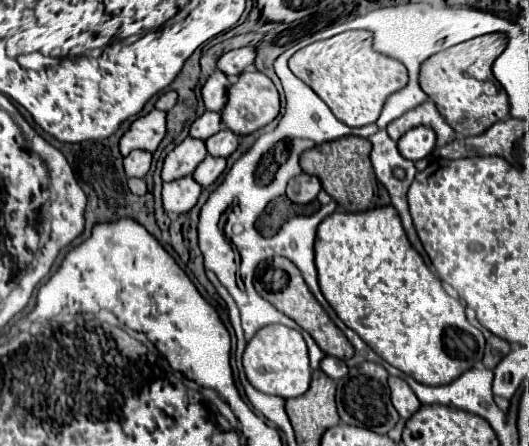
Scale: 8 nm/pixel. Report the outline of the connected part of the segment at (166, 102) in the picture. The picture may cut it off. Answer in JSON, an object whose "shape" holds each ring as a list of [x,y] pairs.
{"shape":[[[168,90],[168,92],[164,92],[164,94],[156,100],[154,108],[156,108],[156,110],[164,110],[164,112],[168,112],[168,110],[176,104],[176,98],[178,98],[178,94],[172,92],[172,90]]]}

